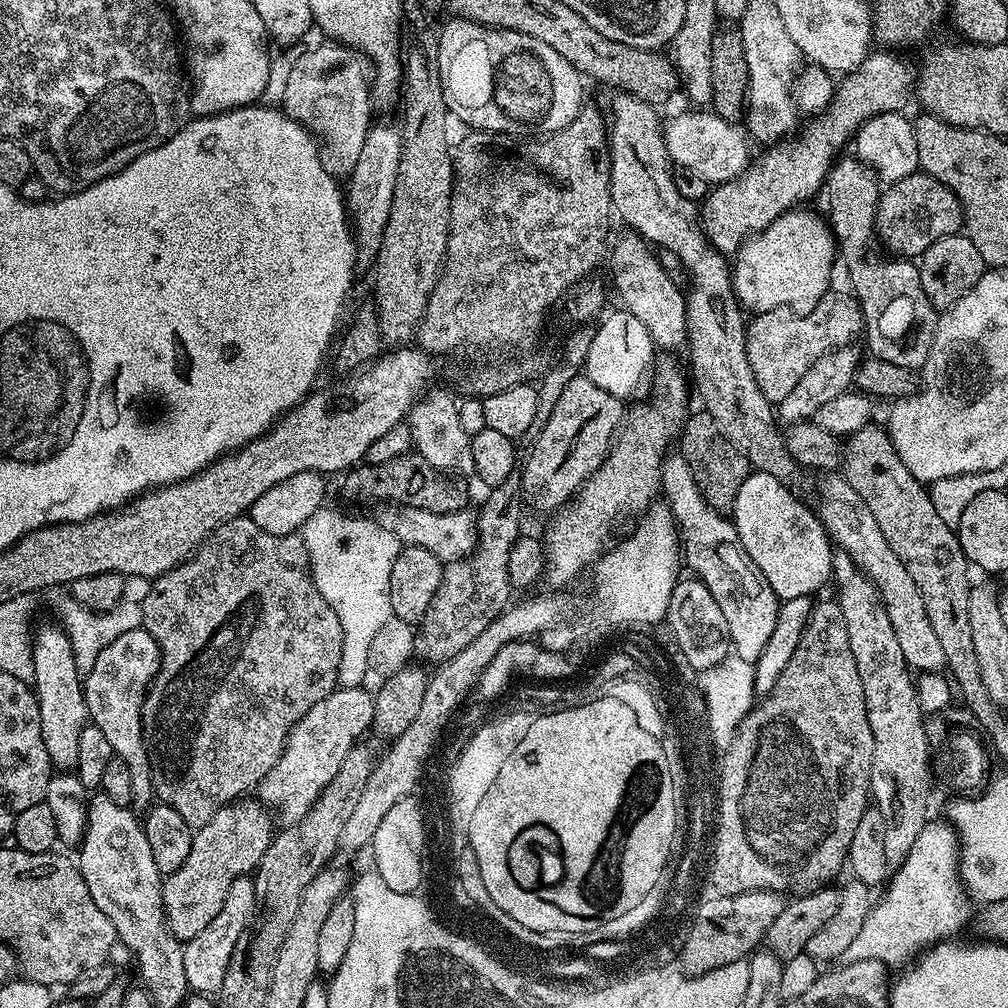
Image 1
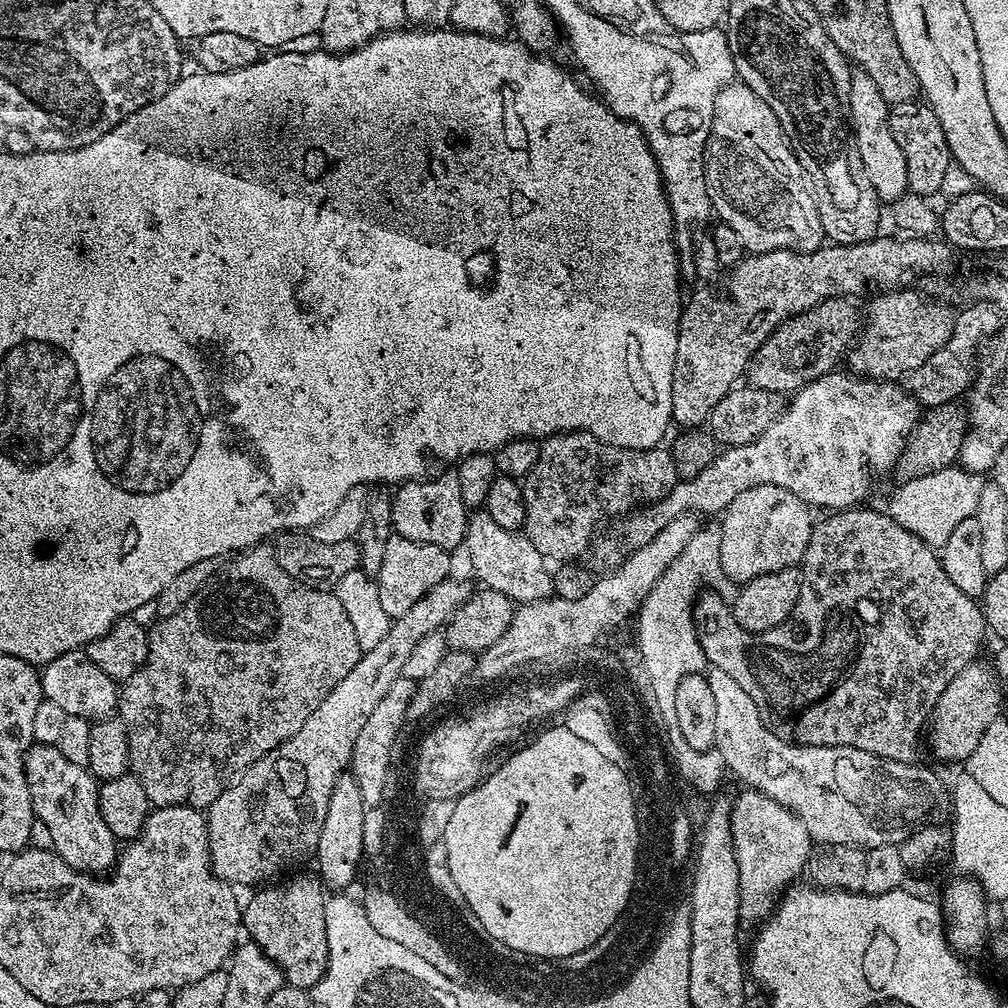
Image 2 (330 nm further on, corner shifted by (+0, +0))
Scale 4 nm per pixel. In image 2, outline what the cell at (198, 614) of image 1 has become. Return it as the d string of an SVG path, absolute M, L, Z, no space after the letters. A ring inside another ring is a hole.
M268 546L250 548L229 559L216 573L211 583L198 590L186 602L184 608L169 617L157 619L148 629L146 662L131 678L123 681L118 692L118 715L126 726L130 738L130 768L142 782L142 790L146 790L149 805L164 808L186 804L189 808L206 810L216 801L218 794L222 794L222 790L226 790L229 783L237 779L241 772L245 772L254 762L270 754L270 750L274 750L282 742L294 738L294 734L302 730L306 718L310 718L310 714L314 714L314 710L322 706L322 698L326 698L326 694L330 694L330 690L334 690L334 686L338 686L338 682L342 682L342 678L346 678L346 674L354 670L361 655L358 634L354 634L354 625L350 622L342 602L336 597L335 591L312 588L298 578L286 574L286 570L278 566L276 555Z

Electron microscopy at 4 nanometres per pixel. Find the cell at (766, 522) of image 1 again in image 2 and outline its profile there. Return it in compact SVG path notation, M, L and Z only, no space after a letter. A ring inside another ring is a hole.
M758 486L738 494L720 520L722 547L719 561L729 581L741 584L762 574L795 567L804 559L814 523L804 500L784 487Z

